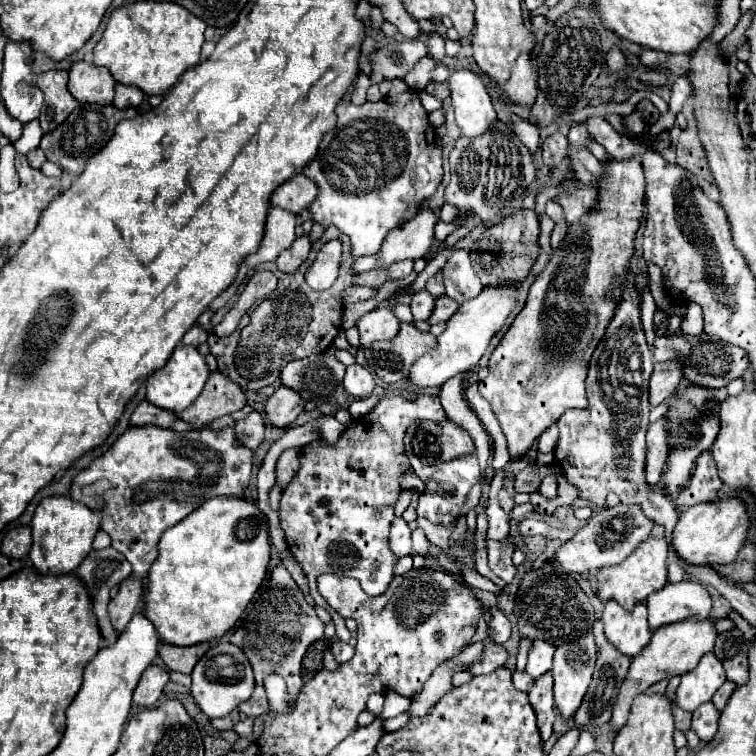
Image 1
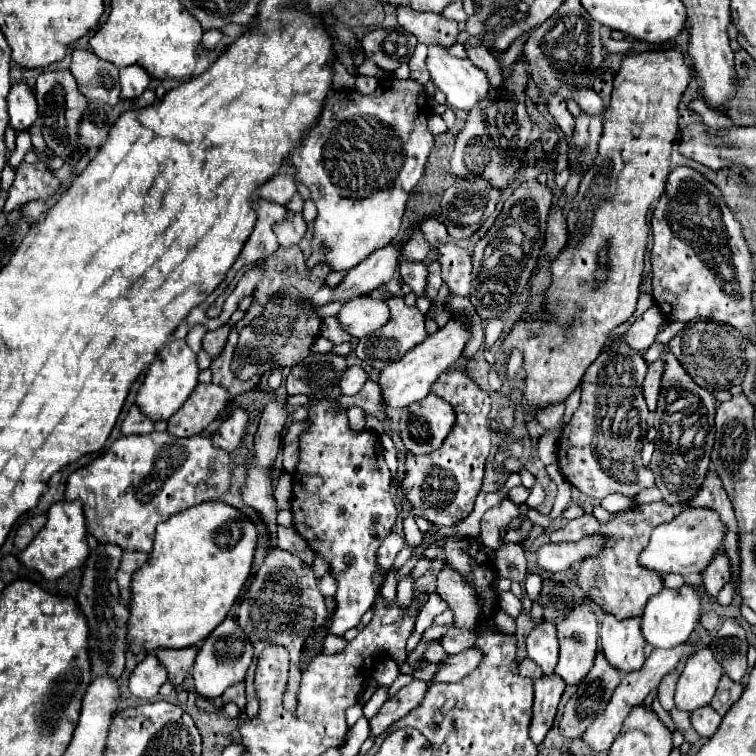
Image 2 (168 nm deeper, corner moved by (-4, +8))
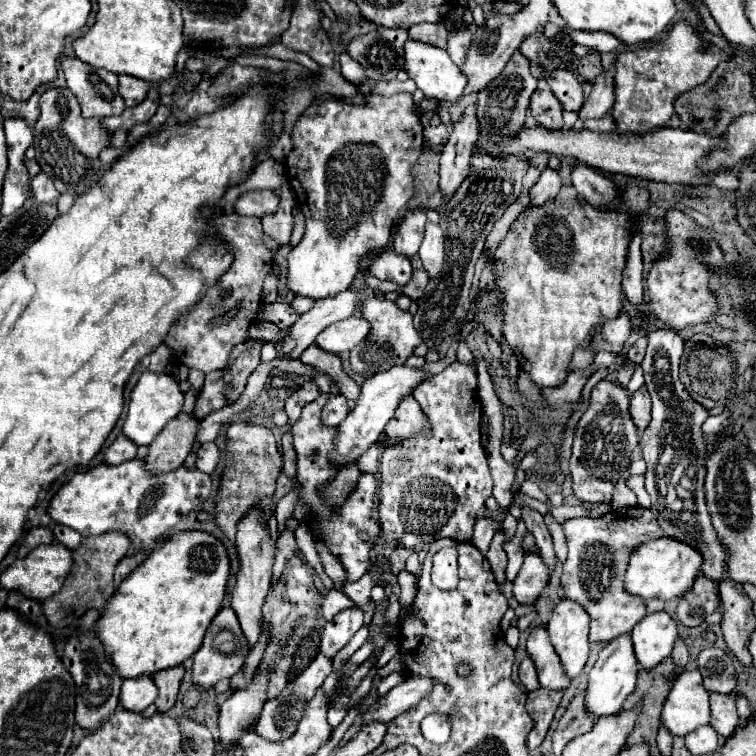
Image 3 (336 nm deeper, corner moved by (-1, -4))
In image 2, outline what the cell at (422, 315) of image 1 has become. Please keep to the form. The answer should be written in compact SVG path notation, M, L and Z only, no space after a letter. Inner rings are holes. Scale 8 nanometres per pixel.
M401 254L399 256L399 272L401 272L403 282L407 282L417 296L423 296L423 292L425 292L425 280L427 280L427 268L425 268L425 264L423 262L407 260Z

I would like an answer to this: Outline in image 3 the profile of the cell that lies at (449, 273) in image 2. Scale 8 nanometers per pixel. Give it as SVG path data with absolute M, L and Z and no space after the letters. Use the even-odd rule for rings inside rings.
M426 222L426 232L424 232L424 242L418 252L424 270L428 272L430 278L440 276L444 268L444 234L438 224Z

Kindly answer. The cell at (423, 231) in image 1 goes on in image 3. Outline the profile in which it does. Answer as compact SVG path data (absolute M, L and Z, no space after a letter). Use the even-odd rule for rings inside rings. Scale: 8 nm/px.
M352 288L336 296L316 300L314 308L304 312L292 324L290 334L284 338L284 344L282 344L284 354L288 354L290 358L298 358L300 352L304 352L304 348L308 348L326 326L354 316L356 308L360 306L362 306L362 292Z

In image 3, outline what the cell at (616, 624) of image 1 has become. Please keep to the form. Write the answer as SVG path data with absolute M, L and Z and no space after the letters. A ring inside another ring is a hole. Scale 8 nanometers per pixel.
M628 634L606 642L598 654L594 668L590 670L590 676L588 676L588 694L586 694L588 712L594 716L608 716L608 714L620 712L624 700L634 692L636 674L640 670L638 666L640 664L636 662L634 646L632 646L632 640Z

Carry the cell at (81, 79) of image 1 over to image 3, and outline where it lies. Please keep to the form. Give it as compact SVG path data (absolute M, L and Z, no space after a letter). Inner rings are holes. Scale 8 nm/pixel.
M64 58L62 70L66 74L66 86L78 98L86 118L120 116L120 112L126 108L118 92L116 74L104 68L94 68L78 58Z

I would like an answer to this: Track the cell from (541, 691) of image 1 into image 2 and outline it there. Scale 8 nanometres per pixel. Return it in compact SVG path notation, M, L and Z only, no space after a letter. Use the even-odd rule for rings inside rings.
M557 674L541 676L539 680L535 680L533 720L531 720L531 728L529 728L529 738L535 744L541 744L545 734L549 732L563 690L565 690L563 678Z

